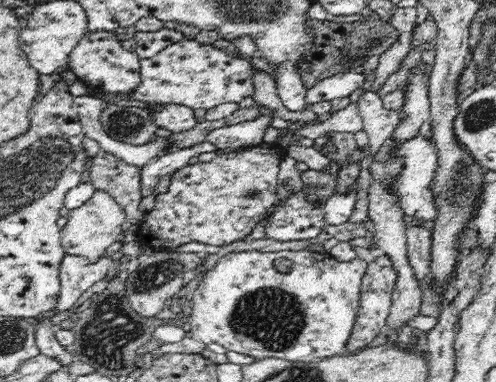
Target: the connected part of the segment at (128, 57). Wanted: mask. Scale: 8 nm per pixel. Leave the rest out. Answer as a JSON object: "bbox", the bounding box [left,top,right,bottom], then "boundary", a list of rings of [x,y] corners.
{"bbox":[68,31,140,97],"boundary":[[[89,31],[82,35],[70,53],[68,67],[81,82],[98,87],[105,93],[129,97],[140,82],[140,58],[136,52],[127,51],[113,31]]]}

